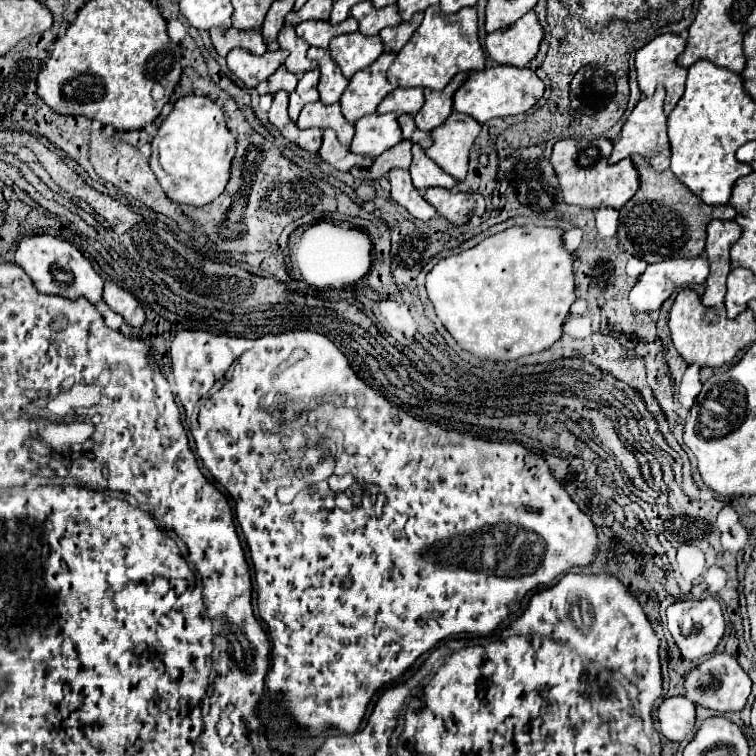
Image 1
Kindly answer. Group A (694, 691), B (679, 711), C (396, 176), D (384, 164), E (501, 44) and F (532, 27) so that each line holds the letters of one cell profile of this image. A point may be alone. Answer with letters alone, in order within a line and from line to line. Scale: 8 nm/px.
A
B
C
D
E F

